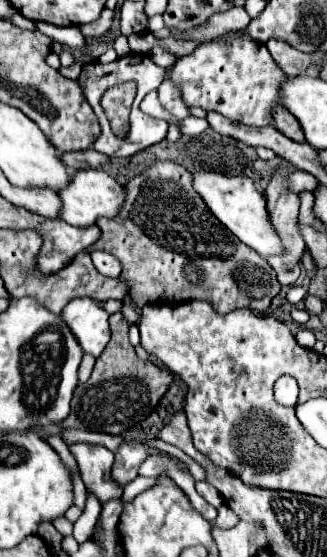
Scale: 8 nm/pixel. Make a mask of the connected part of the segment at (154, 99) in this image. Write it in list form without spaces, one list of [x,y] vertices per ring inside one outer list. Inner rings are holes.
[[[156,90],[145,96],[140,104],[140,108],[142,108],[142,112],[146,112],[148,116],[162,118],[162,120],[166,120],[166,122],[170,122],[170,124],[176,124],[176,126],[180,128],[180,120],[178,120],[178,118],[174,118],[170,112],[166,112],[166,108],[163,108],[159,101],[158,93]]]

